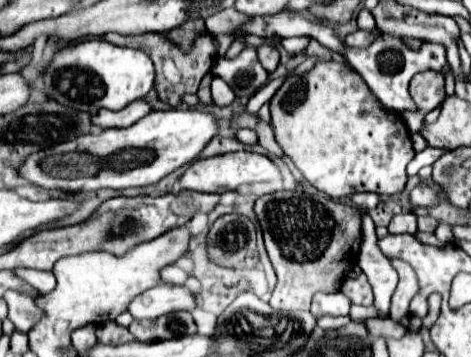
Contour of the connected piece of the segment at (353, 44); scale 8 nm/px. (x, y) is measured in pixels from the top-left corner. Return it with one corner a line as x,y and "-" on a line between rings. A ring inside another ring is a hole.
356,30
356,32
352,32
352,34
346,36
344,44
346,44
348,48
366,48
366,46
370,46
374,40
376,40
376,34
374,34
374,32

